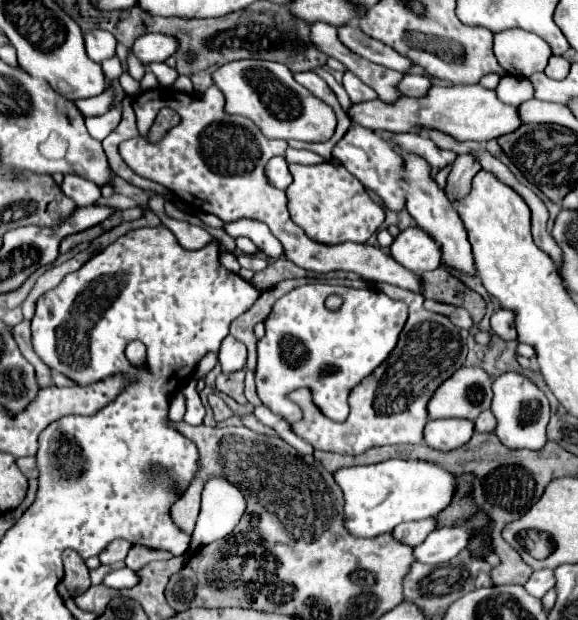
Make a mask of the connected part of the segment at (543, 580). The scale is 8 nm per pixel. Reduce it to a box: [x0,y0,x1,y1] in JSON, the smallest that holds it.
[525,570,555,598]

